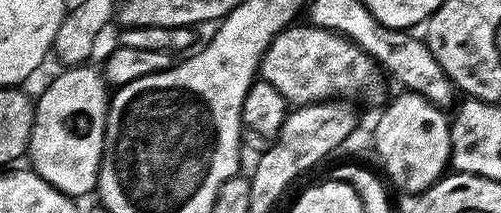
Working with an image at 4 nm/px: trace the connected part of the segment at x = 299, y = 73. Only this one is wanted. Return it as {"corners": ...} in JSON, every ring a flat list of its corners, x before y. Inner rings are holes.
{"corners":[[294,23,280,33,263,55,260,80,271,83,290,106,349,99,352,93,377,93,382,70,354,41,308,23]]}

